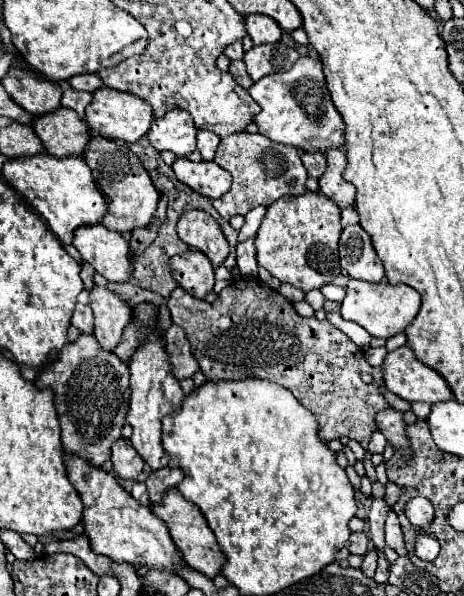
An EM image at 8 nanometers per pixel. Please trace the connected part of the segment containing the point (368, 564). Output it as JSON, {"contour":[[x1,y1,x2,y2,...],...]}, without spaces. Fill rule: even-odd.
{"contour":[[374,547,364,557,364,561,363,561,360,569,368,577,374,577,376,567,377,567,377,551,376,551,376,548]]}

